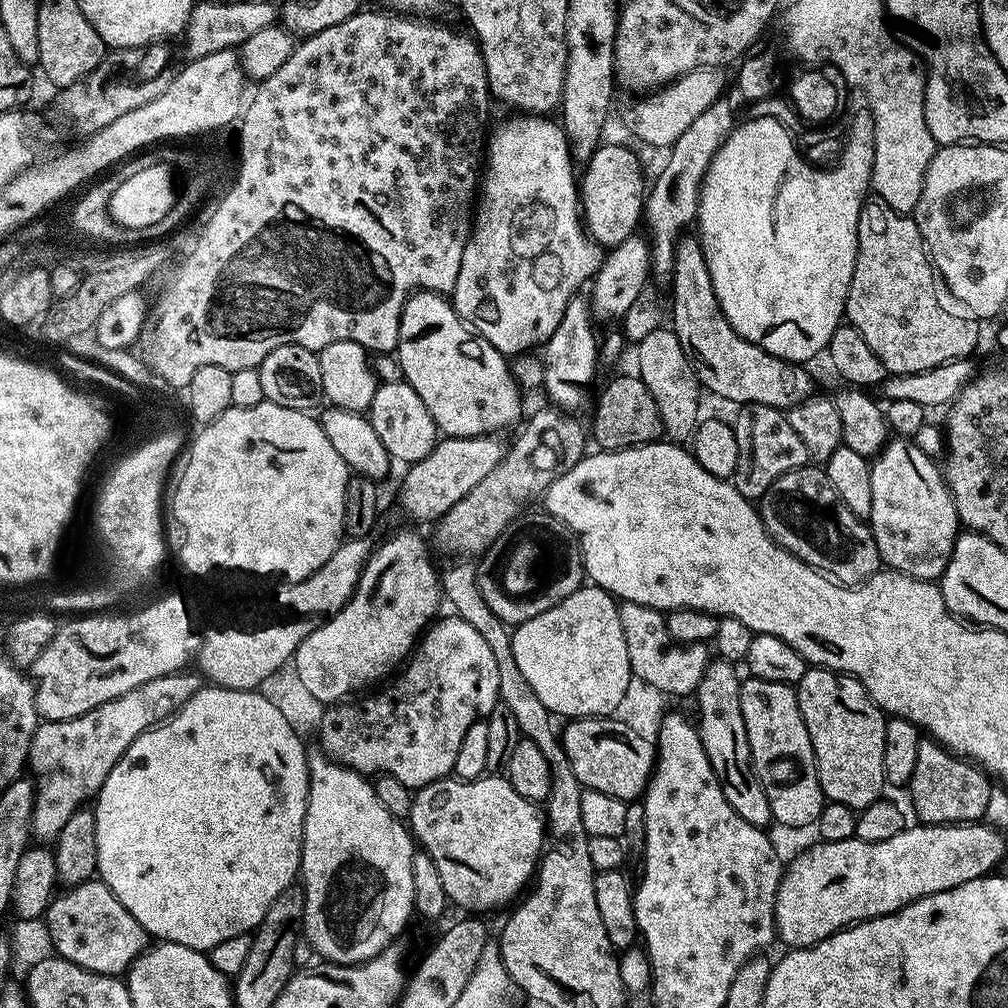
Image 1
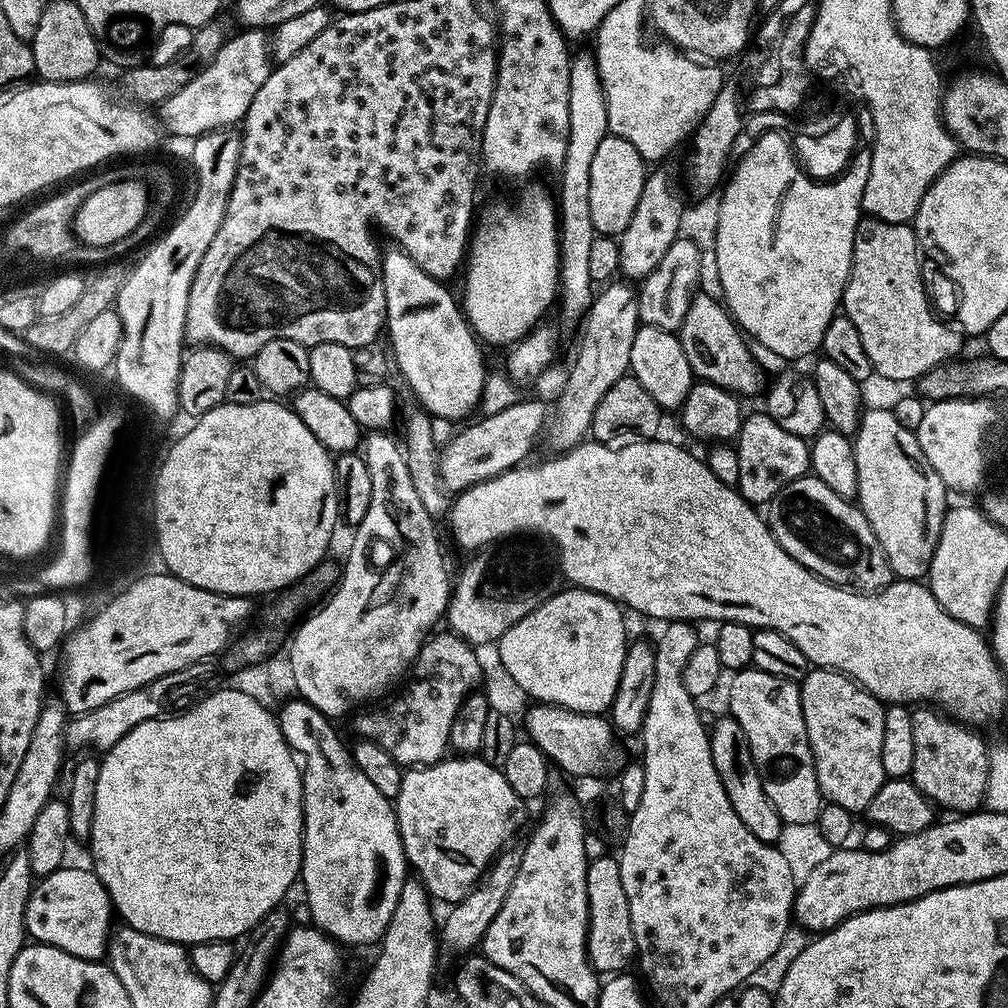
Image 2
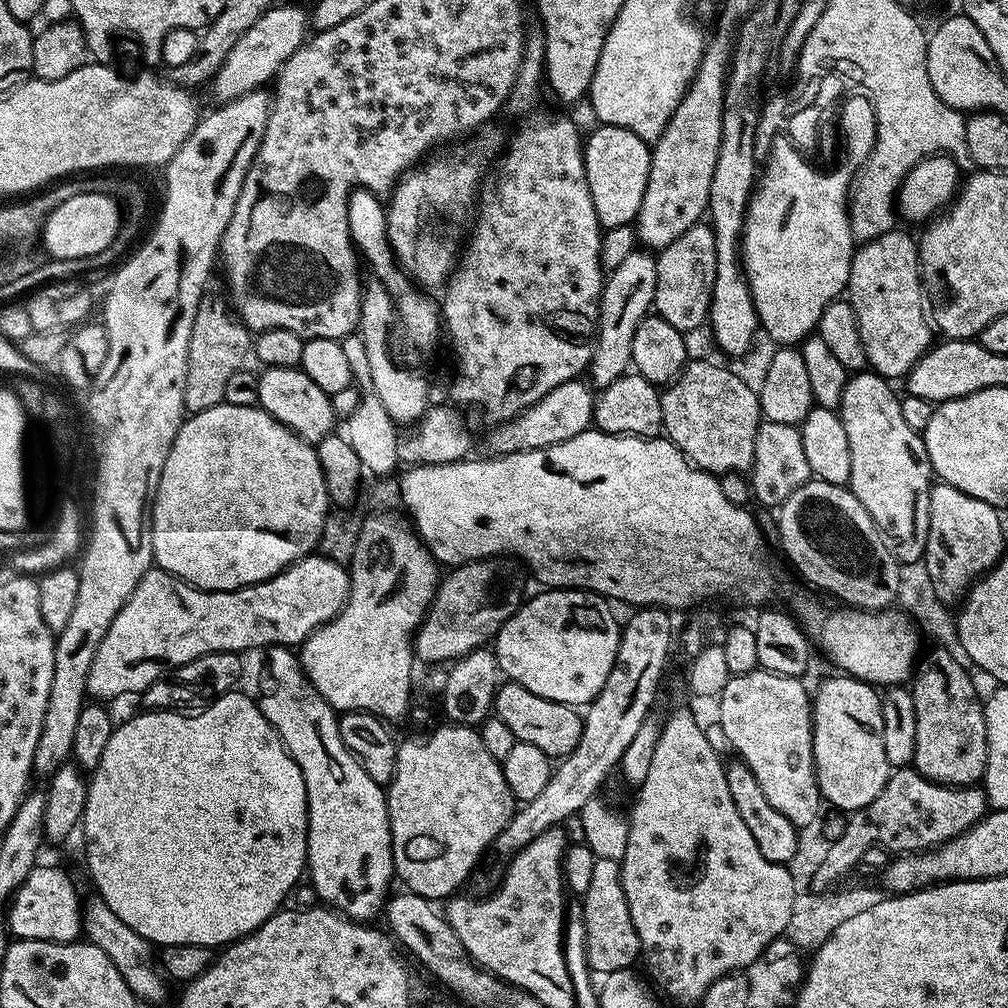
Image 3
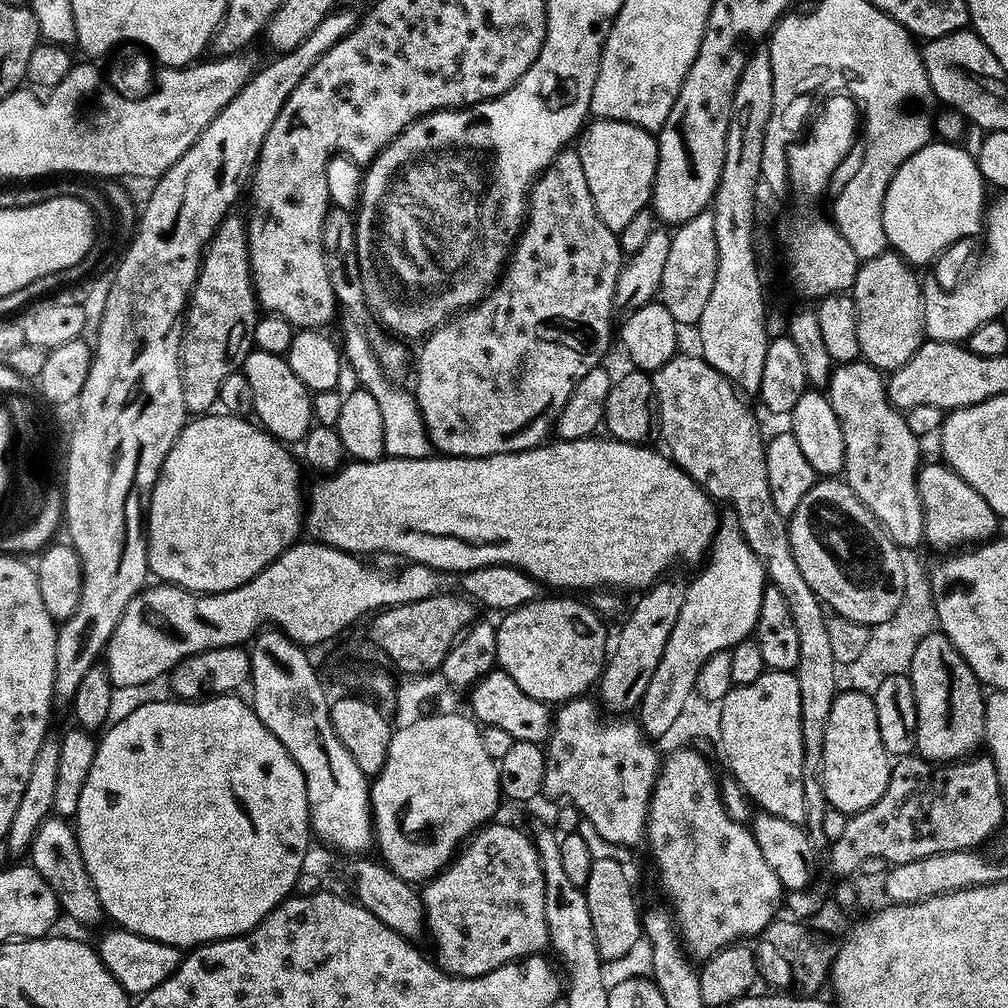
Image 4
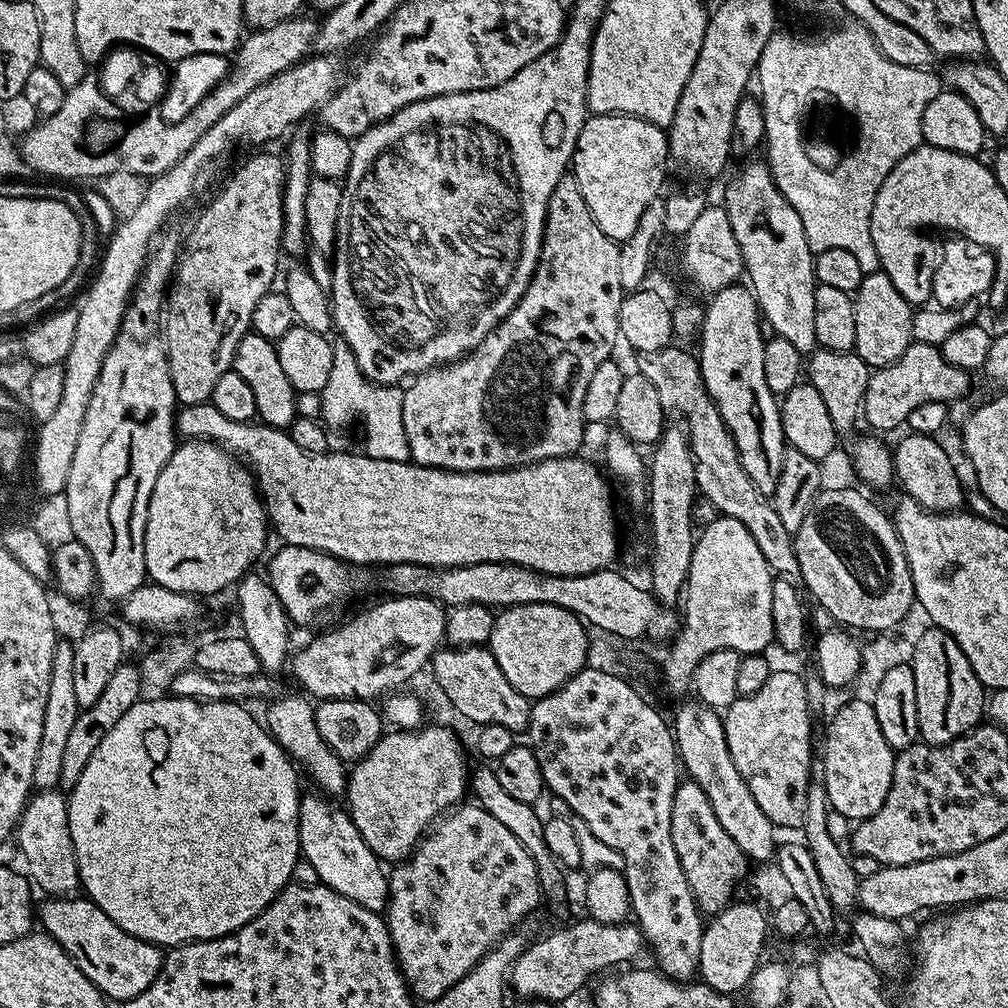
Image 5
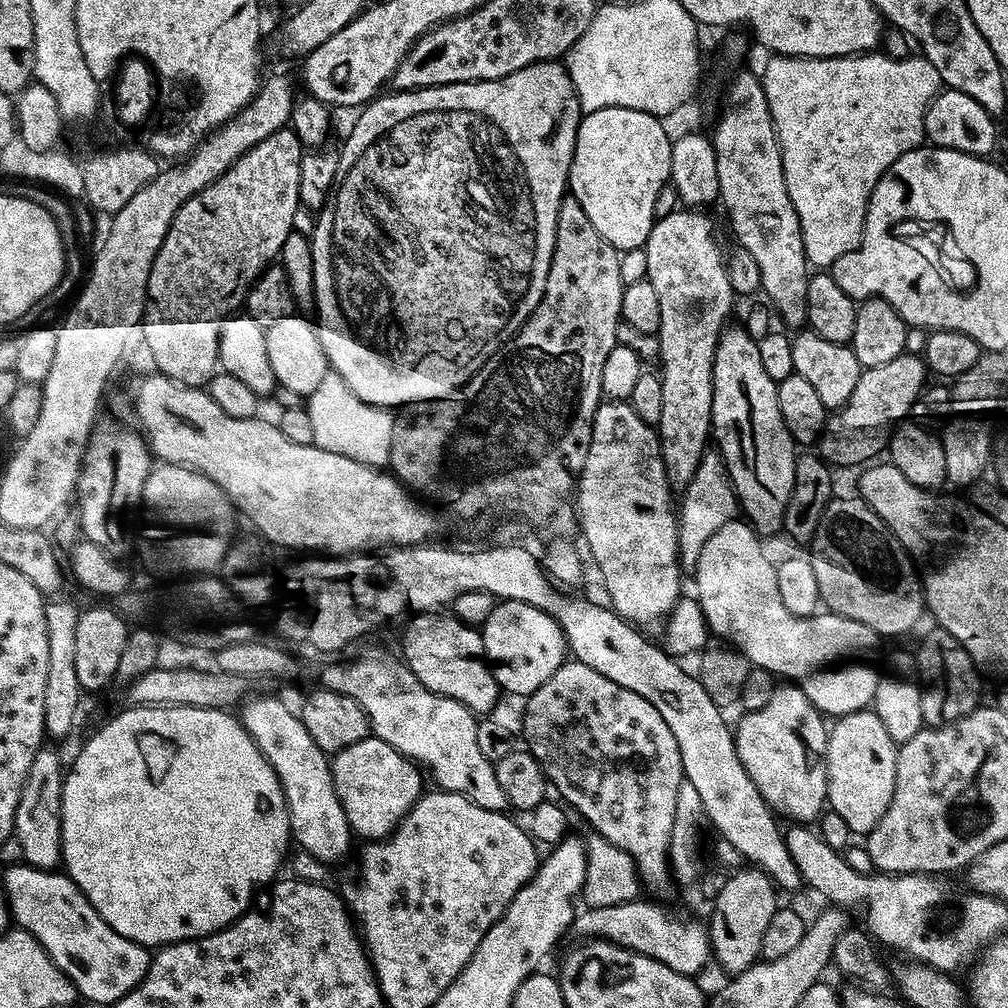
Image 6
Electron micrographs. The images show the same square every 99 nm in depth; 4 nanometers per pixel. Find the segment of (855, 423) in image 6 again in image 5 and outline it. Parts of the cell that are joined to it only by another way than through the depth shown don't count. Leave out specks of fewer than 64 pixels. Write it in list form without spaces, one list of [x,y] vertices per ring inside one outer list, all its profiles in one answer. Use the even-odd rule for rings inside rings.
[[[911,343],[908,349],[892,364],[875,369],[869,375],[862,420],[869,424],[869,429],[885,434],[907,421],[910,410],[922,406],[922,402],[942,402],[951,405],[952,400],[960,400],[968,392],[970,374],[958,366],[950,366],[942,358],[939,347],[934,344]],[[877,428],[877,429],[876,429]]]

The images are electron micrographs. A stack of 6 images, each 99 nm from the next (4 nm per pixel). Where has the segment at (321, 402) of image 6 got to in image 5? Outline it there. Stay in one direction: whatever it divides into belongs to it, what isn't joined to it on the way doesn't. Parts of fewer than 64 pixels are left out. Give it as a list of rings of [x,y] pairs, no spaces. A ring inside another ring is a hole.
[[[335,339],[332,343],[333,361],[326,386],[320,393],[323,414],[321,419],[329,426],[346,426],[357,415],[364,424],[365,455],[382,461],[407,463],[411,456],[402,424],[402,398],[404,391],[399,385],[376,384],[361,372],[353,351],[345,340]]]

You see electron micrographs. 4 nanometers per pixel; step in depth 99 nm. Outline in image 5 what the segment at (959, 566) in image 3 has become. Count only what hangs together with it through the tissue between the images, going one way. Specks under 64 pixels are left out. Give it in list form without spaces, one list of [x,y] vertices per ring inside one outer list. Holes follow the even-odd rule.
[[[905,435],[905,440],[894,448],[894,476],[904,487],[907,495],[913,496],[930,512],[954,512],[965,503],[966,488],[960,485],[960,476],[948,457],[948,452],[939,444],[936,436]]]

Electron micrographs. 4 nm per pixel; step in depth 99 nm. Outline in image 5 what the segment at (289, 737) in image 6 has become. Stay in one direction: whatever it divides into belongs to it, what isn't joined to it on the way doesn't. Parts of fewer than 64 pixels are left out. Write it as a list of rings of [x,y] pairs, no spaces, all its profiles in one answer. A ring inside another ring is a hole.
[[[323,795],[300,797],[300,855],[314,866],[319,883],[334,889],[338,894],[366,906],[366,910],[383,913],[388,906],[388,877],[380,857],[366,846],[366,838],[358,834],[351,816],[343,807],[335,808],[331,799]]]

